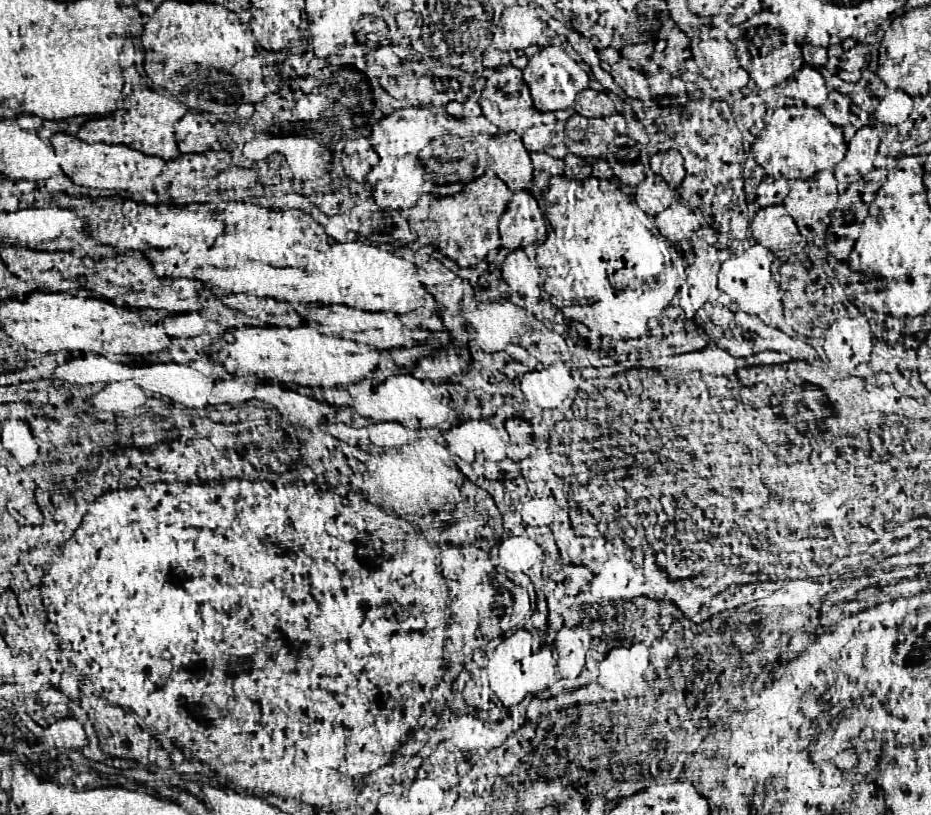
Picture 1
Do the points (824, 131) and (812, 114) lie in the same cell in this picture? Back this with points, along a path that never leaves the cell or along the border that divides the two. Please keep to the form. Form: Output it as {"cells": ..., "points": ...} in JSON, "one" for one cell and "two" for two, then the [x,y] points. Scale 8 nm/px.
{"cells":"one","points":[[814,122]]}

